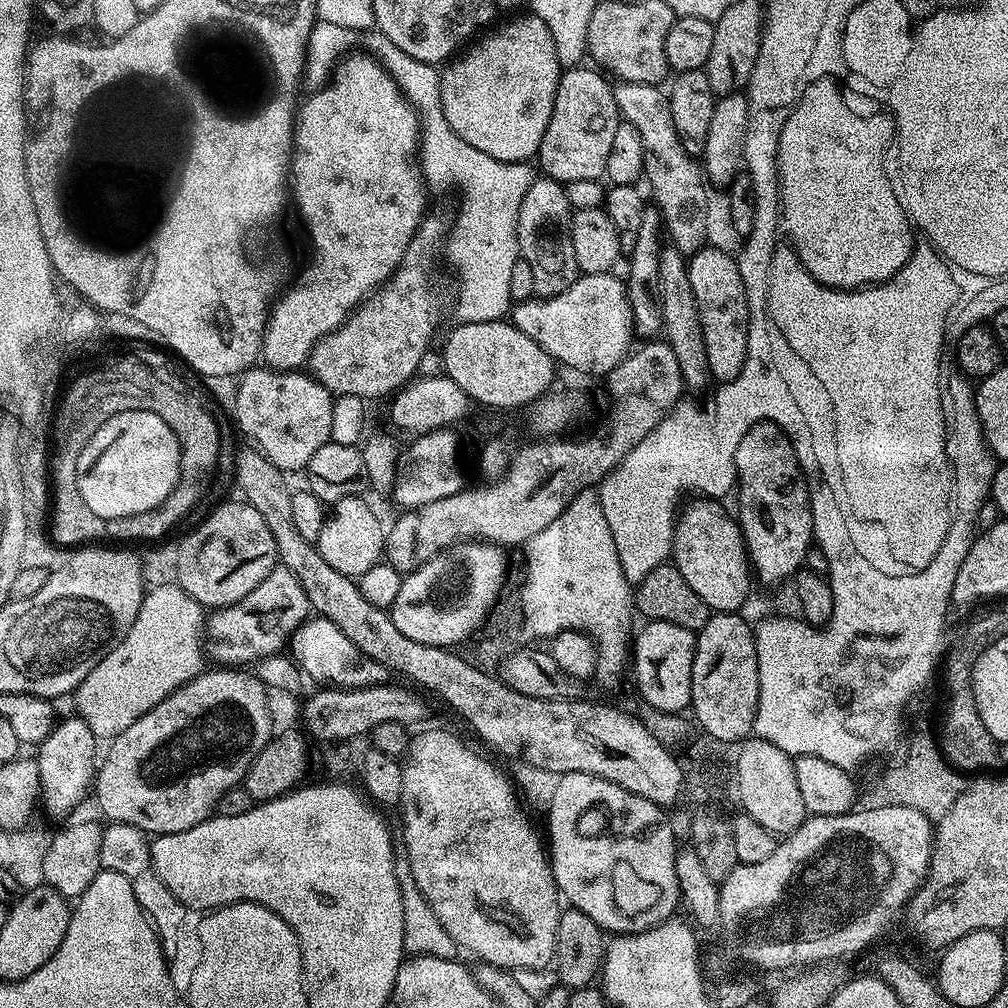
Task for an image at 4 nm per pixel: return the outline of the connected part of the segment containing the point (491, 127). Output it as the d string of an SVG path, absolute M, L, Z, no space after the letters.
M513 15L508 18L513 20L505 19L501 28L485 31L472 42L477 44L469 43L459 55L449 59L440 72L440 105L446 122L450 122L450 130L458 134L462 142L470 142L474 150L482 150L482 154L490 154L490 158L511 164L531 161L539 153L542 134L546 134L546 126L554 110L554 94L562 75L558 50L554 50L554 38L543 15L528 15L532 16Z

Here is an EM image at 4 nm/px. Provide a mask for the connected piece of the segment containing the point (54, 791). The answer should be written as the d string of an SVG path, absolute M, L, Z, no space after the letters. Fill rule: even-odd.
M61 719L53 728L52 733L38 746L40 756L35 757L35 762L40 771L39 799L44 802L44 808L52 816L64 816L72 812L84 800L84 795L89 795L94 784L94 777L98 767L97 757L92 757L96 752L98 738L86 726L84 720Z

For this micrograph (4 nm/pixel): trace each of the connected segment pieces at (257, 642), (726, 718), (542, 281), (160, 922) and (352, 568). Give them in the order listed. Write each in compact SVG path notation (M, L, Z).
M277 566L270 570L270 574L266 574L266 578L262 578L262 582L258 582L258 586L254 586L254 590L250 590L250 594L246 594L246 598L242 598L237 604L217 608L207 613L202 624L202 648L207 659L209 656L213 660L213 665L252 666L267 659L268 656L283 653L296 629L309 619L309 616L310 605L302 590L302 582L294 578L290 569Z
M717 612L709 615L706 626L696 633L694 650L694 670L692 671L692 702L690 712L696 715L695 723L708 735L709 741L720 740L729 746L739 745L753 735L758 710L758 654L753 625L743 620L743 615L735 612Z
M538 178L526 190L522 206L518 206L516 237L520 247L520 259L530 262L530 274L534 274L534 293L540 298L566 292L576 281L578 269L572 241L572 214L574 209L566 198L561 181Z
M149 870L131 877L131 881L138 906L144 911L145 917L152 921L160 938L160 947L164 949L164 958L168 961L170 978L186 1003L190 1003L193 977L204 960L202 931L203 925L207 923L207 915L201 914L197 909L188 908L182 901L174 898L166 882L162 882L162 878L158 878L154 871Z
M347 496L333 503L316 541L317 552L328 565L343 576L358 578L379 563L384 549L386 530L371 506L360 496Z

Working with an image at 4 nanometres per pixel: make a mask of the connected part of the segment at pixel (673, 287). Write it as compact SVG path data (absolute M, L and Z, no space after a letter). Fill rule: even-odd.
M664 250L658 264L660 309L662 310L663 339L678 358L678 370L682 370L685 389L704 388L713 383L710 362L706 362L706 342L702 342L702 326L698 322L698 306L694 302L694 290L690 290L688 260L675 250Z

